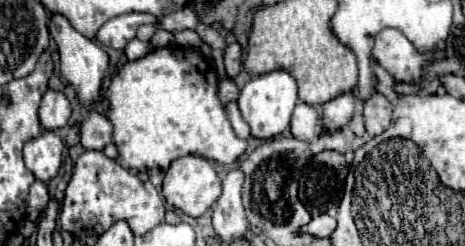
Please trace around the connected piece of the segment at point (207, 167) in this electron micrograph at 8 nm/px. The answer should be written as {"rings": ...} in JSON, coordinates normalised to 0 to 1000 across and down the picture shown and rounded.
{"rings":[[[404,630],[404,638],[378,646],[366,671],[366,687],[353,720],[353,760],[348,760],[348,793],[353,793],[357,825],[370,833],[374,850],[387,850],[391,866],[400,866],[409,882],[439,874],[439,858],[452,850],[469,817],[473,785],[477,785],[477,752],[469,736],[469,711],[465,711],[456,663],[426,630]]]}

